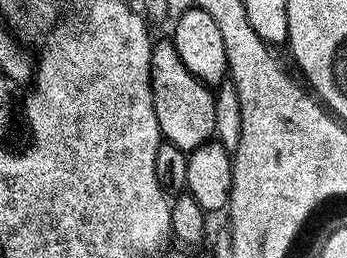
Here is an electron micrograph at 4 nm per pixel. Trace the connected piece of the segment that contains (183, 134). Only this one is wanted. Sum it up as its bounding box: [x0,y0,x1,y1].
[152,41,216,152]

